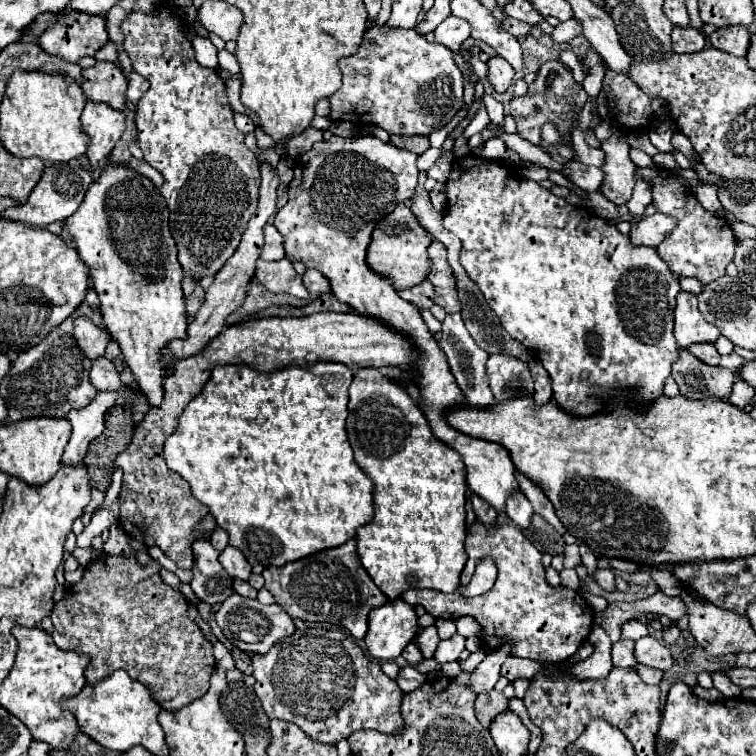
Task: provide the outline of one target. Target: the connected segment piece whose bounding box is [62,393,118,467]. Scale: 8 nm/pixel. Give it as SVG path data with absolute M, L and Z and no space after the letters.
M98 393L88 407L74 409L66 419L72 423L72 437L66 445L62 465L82 467L86 449L94 437L104 431L104 413L116 403L116 393Z

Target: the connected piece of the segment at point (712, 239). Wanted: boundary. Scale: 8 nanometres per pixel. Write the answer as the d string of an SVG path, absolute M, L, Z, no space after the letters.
M640 169L636 175L646 179L652 185L652 203L656 205L656 209L660 213L666 213L666 215L672 215L678 219L678 227L670 235L666 235L666 241L662 241L656 247L658 255L662 259L666 259L666 263L670 265L674 275L696 277L702 285L708 285L714 279L726 275L726 265L732 261L734 247L736 247L736 237L732 235L728 221L706 211L696 201L692 191L686 185L682 185L676 179L676 175L670 171Z

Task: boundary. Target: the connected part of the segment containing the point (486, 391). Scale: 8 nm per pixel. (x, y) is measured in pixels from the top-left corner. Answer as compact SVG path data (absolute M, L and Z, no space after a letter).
M460 313L446 315L446 319L442 323L442 331L438 333L438 345L446 353L450 371L456 377L458 387L466 395L466 401L470 405L474 405L474 407L488 407L488 405L492 405L494 403L494 395L492 395L488 379L486 379L486 359L488 359L488 353L482 351L474 343L474 339L470 337L470 333L466 331L466 325L464 325L464 319L462 319Z

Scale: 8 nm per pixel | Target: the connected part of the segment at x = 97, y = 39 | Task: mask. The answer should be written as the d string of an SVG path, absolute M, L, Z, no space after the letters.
M72 13L58 21L50 31L44 31L38 45L54 57L68 63L78 63L86 55L94 55L108 41L106 21L102 15Z

